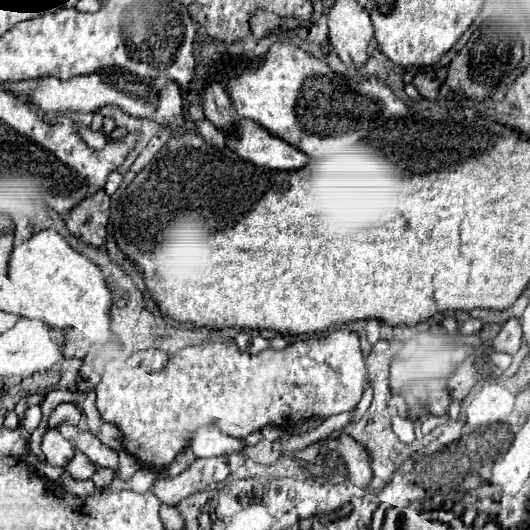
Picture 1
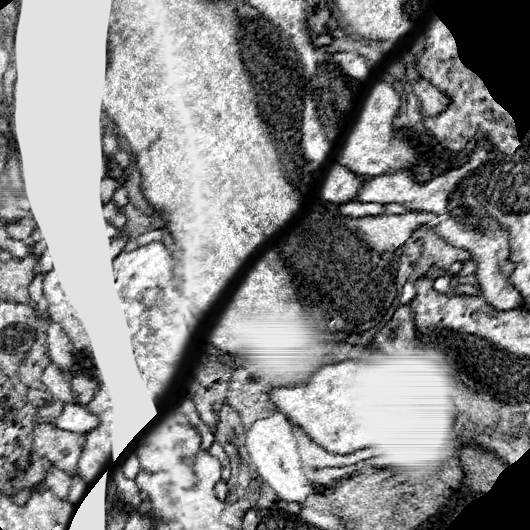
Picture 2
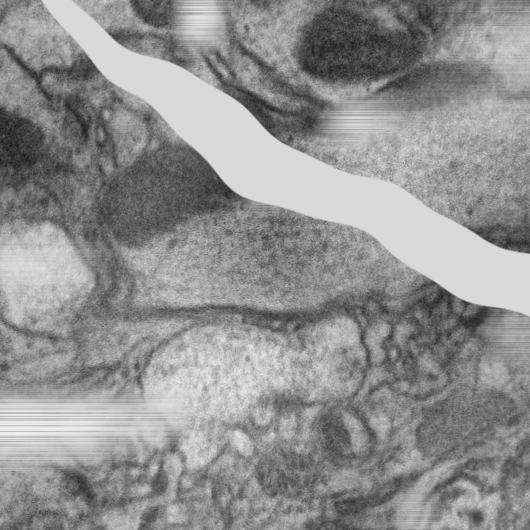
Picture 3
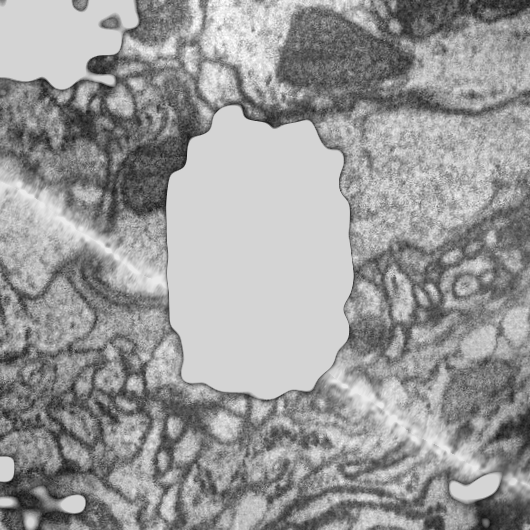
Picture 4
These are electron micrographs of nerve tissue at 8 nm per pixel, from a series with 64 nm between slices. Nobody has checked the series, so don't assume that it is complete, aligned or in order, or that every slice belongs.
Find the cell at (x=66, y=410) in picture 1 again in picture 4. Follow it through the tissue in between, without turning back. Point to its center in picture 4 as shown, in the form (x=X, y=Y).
(x=135, y=387)

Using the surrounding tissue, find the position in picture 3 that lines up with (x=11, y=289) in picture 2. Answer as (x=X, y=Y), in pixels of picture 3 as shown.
(x=374, y=416)

